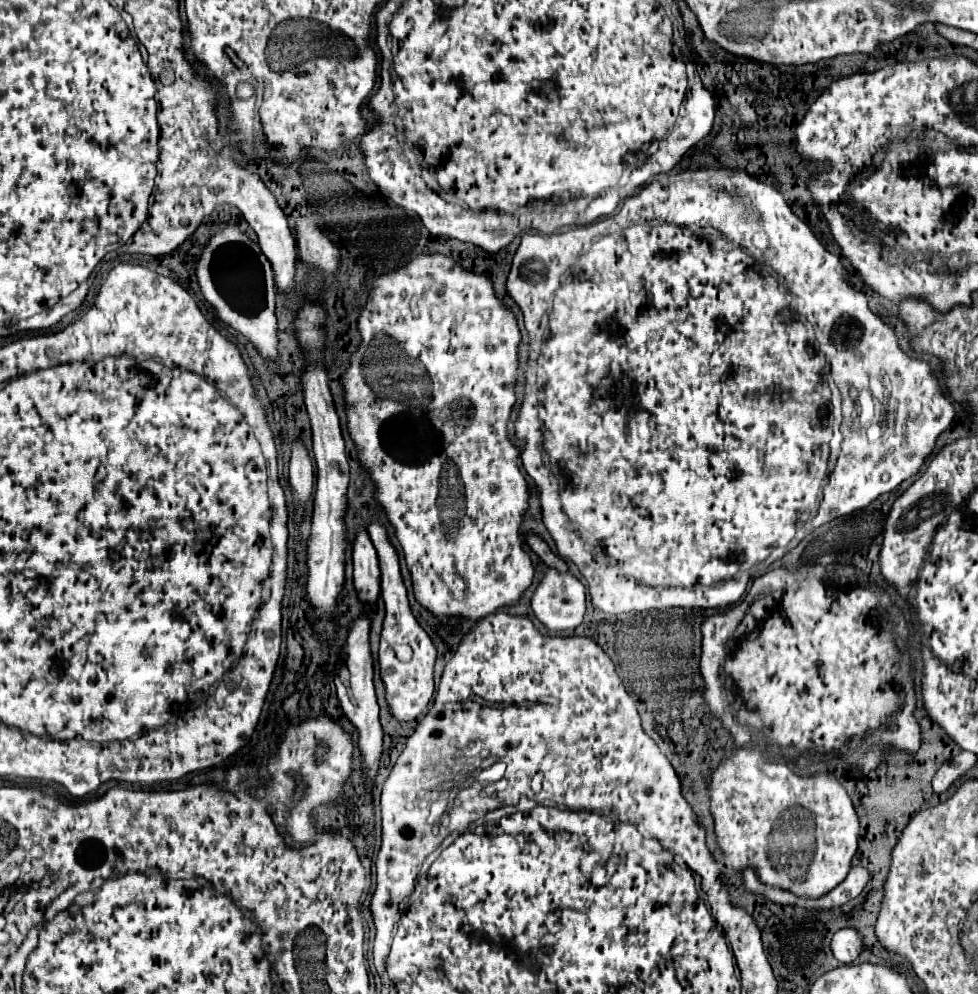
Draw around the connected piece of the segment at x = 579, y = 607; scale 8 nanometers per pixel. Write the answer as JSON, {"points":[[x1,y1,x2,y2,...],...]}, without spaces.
{"points":[[548,568,540,580,540,584,536,586,536,594,532,594,532,610,536,614,536,618,554,632,562,632,562,630,574,630,576,626,582,624,582,616,586,610,586,588,584,584,570,572,560,572,556,568]]}

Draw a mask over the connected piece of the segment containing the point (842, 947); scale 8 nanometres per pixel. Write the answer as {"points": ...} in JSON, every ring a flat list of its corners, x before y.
{"points":[[844,928,844,930,834,934,834,938,832,938,832,954,834,954,834,958,838,962,852,964,858,958,860,952,862,952,862,940,860,940,856,930]]}

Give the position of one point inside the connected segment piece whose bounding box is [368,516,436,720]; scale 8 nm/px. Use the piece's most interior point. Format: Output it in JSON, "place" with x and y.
{"place":[407,655]}

